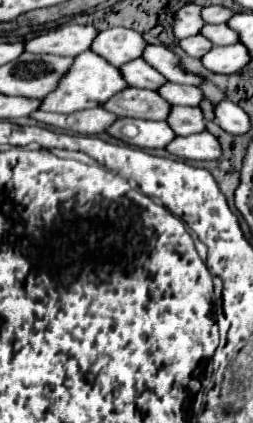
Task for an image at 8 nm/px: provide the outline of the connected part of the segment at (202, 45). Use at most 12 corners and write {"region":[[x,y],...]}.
{"region":[[204,35],[182,39],[182,47],[192,57],[202,57],[214,47]]}

